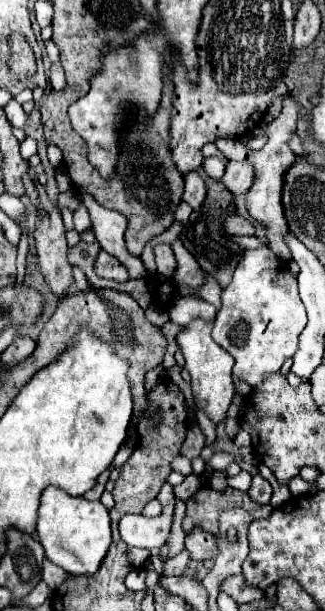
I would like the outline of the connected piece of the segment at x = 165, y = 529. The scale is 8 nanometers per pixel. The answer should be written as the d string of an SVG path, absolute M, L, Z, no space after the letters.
M164 484L160 494L156 496L164 510L156 518L148 518L144 514L128 514L120 520L120 536L128 546L134 548L160 548L170 534L172 526L172 512L174 512L174 492L172 484Z

